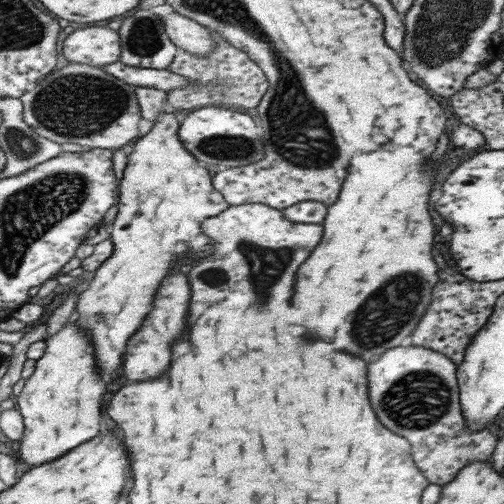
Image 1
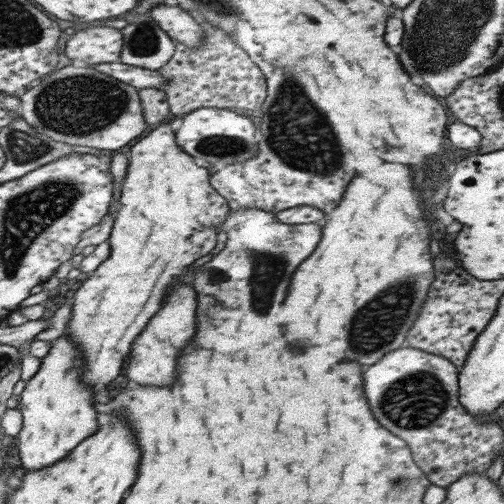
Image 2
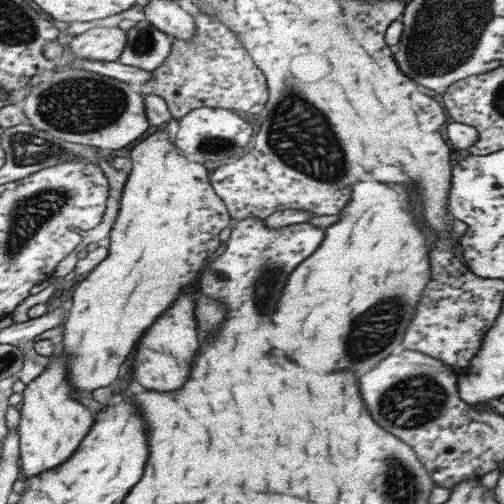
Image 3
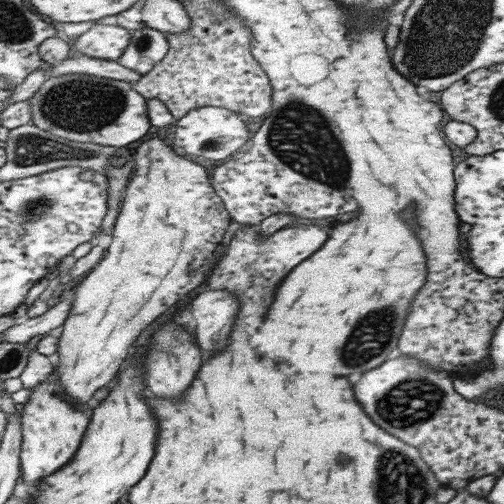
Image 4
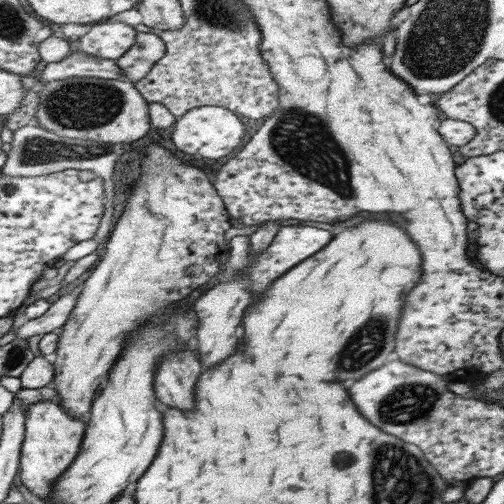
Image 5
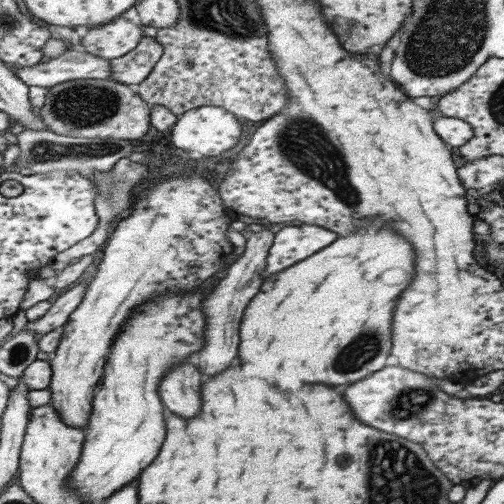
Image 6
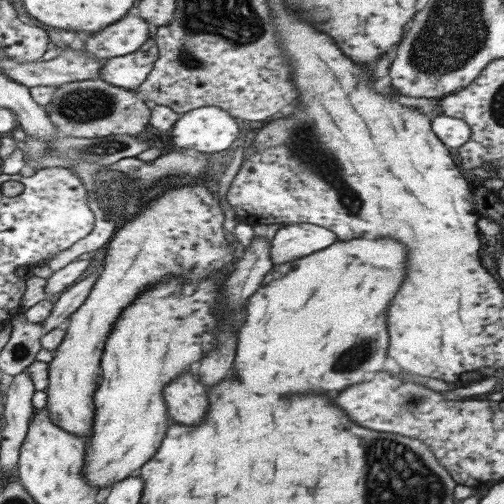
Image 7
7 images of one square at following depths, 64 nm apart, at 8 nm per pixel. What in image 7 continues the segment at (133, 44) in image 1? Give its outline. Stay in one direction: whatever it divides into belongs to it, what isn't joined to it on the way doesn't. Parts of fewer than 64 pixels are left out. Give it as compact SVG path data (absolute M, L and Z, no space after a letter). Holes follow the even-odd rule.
M149 38L135 52L127 56L115 56L115 58L103 60L99 80L105 80L117 88L135 92L137 86L143 84L143 80L147 80L157 58L159 58L157 42Z

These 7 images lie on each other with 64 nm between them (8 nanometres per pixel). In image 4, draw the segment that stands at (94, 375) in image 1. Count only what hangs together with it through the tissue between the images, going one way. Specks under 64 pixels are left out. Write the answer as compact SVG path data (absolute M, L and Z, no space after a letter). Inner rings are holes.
M53 370L53 374L49 374L49 378L45 382L39 382L37 386L33 386L29 390L31 390L29 400L19 408L21 410L19 462L21 462L23 484L27 484L35 490L43 478L57 472L65 464L69 464L69 460L77 452L77 448L79 448L79 444L87 432L89 418L81 410L63 402L59 398L61 394L55 394L55 392L61 392L61 388L57 384L55 370Z

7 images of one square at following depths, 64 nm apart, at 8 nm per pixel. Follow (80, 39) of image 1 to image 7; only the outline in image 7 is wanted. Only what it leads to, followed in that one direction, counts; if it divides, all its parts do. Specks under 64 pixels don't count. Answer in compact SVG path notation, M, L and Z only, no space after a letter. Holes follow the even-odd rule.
M125 16L95 34L87 34L85 50L91 52L97 60L127 56L135 52L145 40L149 40L147 34L151 30L153 28L143 18Z

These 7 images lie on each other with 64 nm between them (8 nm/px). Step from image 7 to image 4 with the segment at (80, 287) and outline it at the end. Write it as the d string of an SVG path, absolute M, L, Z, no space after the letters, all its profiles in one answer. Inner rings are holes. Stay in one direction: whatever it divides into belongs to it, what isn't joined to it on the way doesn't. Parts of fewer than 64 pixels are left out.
M61 300L53 308L49 308L45 314L41 314L37 318L31 318L31 320L27 320L23 324L17 324L17 326L11 326L11 328L3 330L1 338L3 338L3 342L27 346L27 342L31 338L35 338L37 334L45 336L49 332L59 330L65 324L65 320L67 320L69 310L71 310L71 300Z

